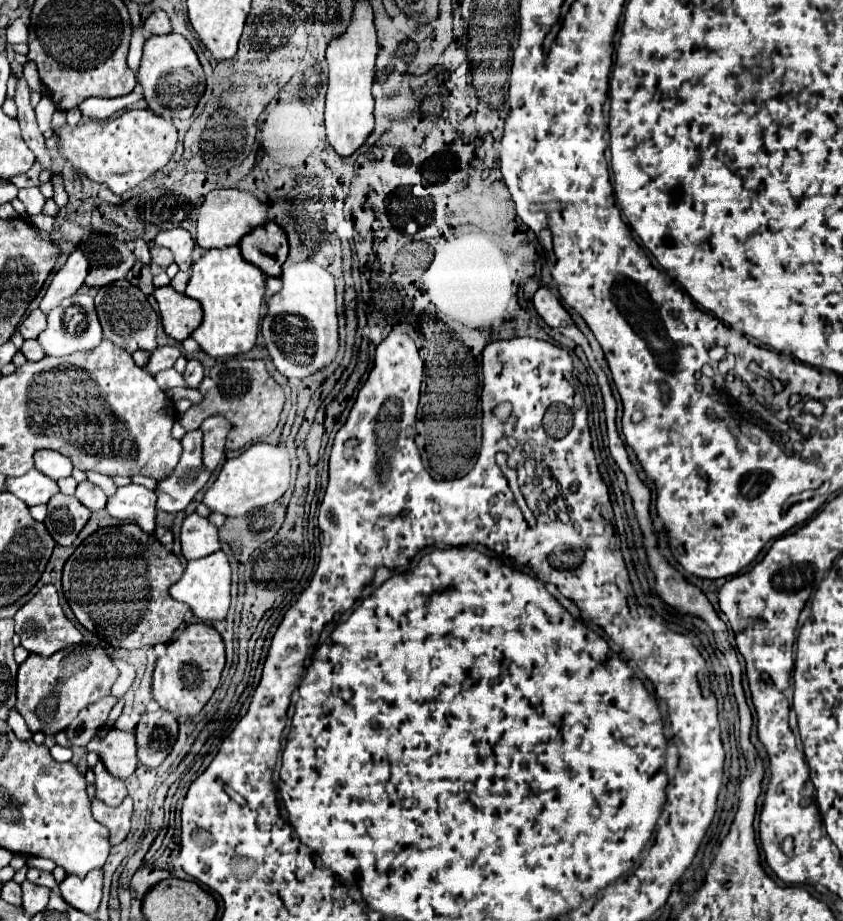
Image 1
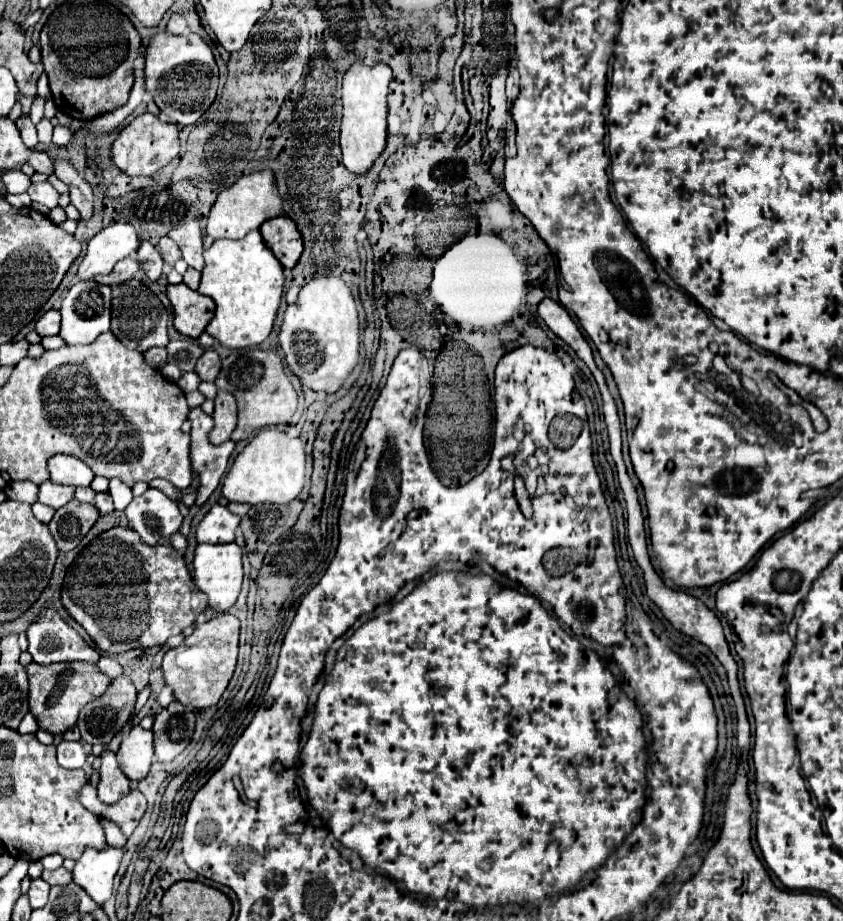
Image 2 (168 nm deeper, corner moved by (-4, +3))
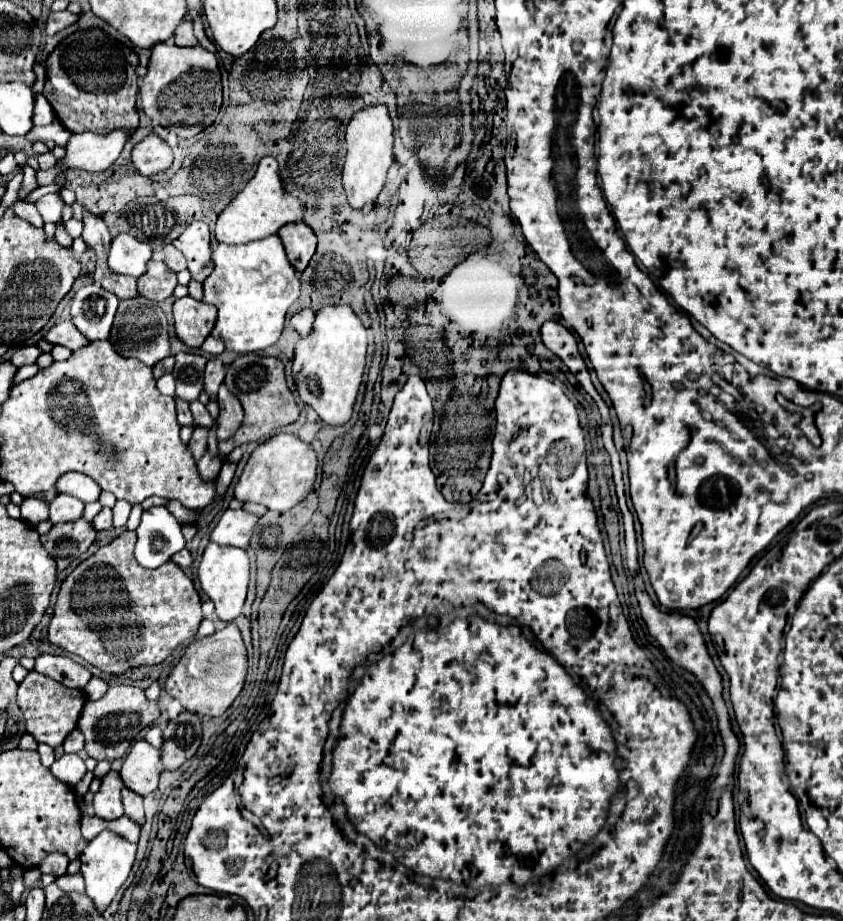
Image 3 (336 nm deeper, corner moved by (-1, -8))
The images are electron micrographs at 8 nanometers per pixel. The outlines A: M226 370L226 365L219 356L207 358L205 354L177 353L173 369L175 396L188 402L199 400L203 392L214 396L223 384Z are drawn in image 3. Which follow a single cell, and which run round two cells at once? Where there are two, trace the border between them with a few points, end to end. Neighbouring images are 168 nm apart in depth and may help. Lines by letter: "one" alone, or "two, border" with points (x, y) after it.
A: two, border (209, 358), (206, 361), (203, 373), (203, 387), (205, 391)

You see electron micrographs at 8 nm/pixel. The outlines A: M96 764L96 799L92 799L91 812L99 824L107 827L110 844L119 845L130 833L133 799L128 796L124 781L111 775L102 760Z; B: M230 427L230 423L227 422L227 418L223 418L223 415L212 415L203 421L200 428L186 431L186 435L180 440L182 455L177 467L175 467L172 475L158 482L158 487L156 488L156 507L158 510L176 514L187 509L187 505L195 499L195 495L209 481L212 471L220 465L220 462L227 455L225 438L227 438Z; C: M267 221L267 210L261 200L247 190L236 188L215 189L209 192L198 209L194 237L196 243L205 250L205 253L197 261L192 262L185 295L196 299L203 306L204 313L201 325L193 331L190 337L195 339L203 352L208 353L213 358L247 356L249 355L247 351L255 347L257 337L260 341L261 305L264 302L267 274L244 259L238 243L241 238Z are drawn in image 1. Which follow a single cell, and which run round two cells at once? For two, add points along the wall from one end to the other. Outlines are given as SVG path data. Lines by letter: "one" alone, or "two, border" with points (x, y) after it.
A: two, border (128, 796), (114, 806), (108, 805), (98, 798), (96, 799)
B: two, border (200, 428), (202, 432), (202, 462), (211, 471)
C: two, border (237, 244), (230, 244), (222, 248), (208, 248), (205, 251)

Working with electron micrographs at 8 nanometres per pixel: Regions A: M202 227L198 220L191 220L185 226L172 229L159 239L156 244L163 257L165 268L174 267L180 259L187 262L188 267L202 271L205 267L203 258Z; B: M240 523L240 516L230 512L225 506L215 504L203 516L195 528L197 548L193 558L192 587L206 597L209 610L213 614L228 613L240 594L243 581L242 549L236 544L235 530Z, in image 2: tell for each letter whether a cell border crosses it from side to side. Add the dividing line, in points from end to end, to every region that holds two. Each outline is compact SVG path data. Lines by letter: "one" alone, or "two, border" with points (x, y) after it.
A: two, border (166, 235), (176, 243), (182, 258)
B: two, border (233, 541), (226, 543), (200, 543), (198, 545)

